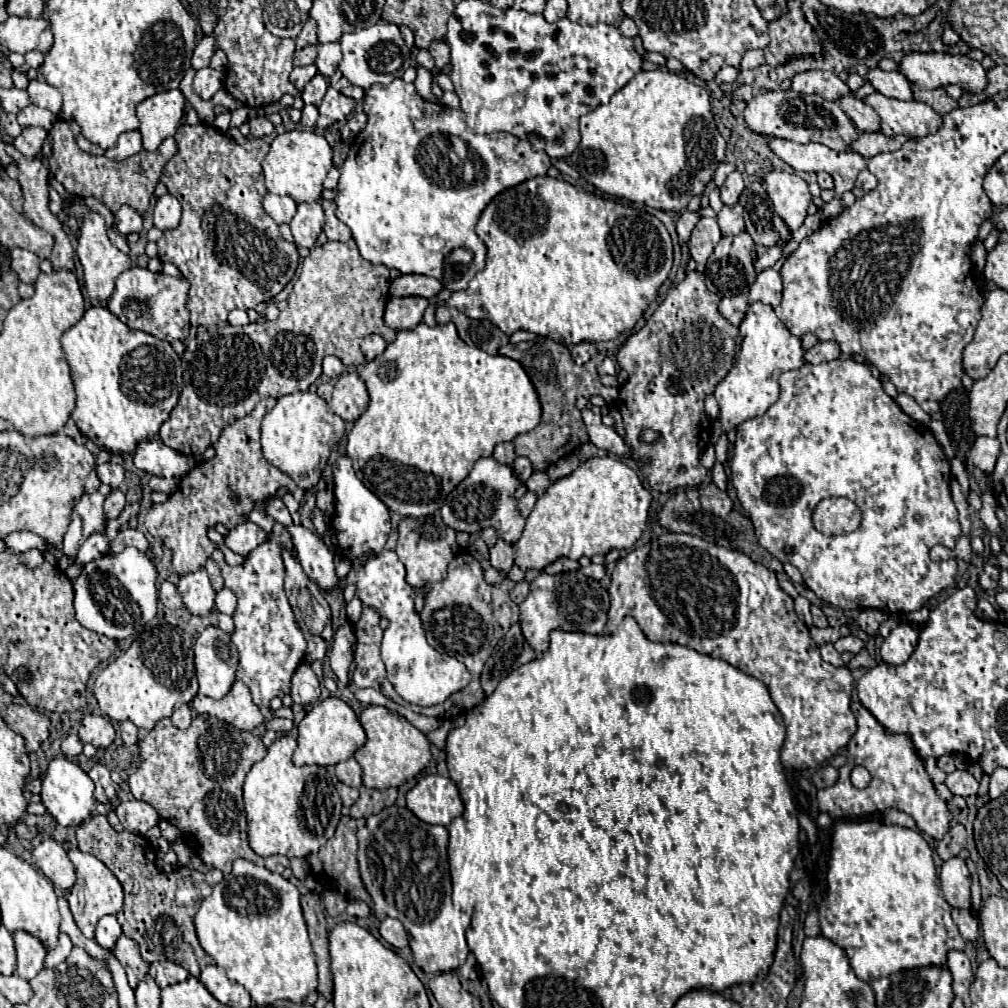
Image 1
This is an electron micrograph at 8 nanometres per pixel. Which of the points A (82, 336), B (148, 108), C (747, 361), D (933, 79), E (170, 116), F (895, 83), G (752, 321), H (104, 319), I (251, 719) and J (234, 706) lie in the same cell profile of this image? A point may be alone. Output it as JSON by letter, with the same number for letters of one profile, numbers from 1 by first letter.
{"A":1,"B":2,"C":3,"D":4,"E":2,"F":5,"G":3,"H":1,"I":6,"J":6}

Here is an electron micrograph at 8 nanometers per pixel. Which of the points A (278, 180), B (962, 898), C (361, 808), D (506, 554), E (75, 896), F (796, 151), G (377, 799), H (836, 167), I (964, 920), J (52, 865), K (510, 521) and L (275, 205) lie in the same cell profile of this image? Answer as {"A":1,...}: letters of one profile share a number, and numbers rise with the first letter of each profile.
{"A":1,"B":2,"C":3,"D":4,"E":5,"F":6,"G":3,"H":6,"I":7,"J":8,"K":9,"L":10}

